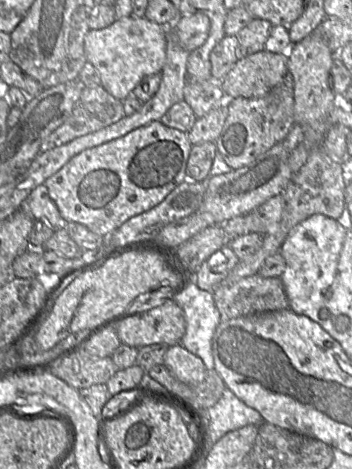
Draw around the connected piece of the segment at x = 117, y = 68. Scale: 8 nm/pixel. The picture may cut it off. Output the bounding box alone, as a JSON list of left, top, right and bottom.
[84,17,168,99]

